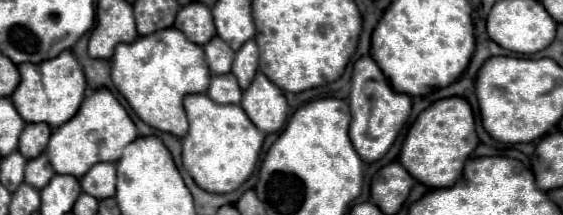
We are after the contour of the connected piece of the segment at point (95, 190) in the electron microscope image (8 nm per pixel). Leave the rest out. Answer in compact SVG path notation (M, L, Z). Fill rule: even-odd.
M97 163L89 169L89 173L79 181L81 189L97 199L115 197L115 163Z

